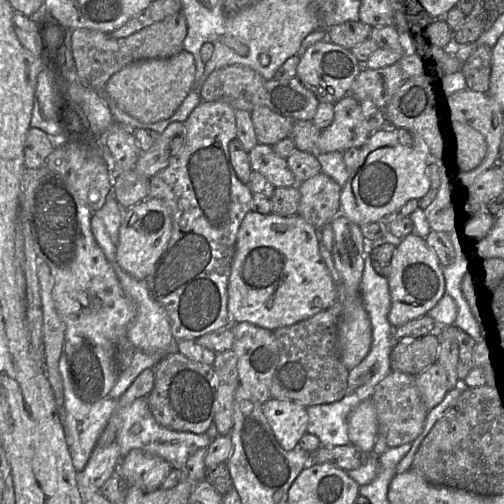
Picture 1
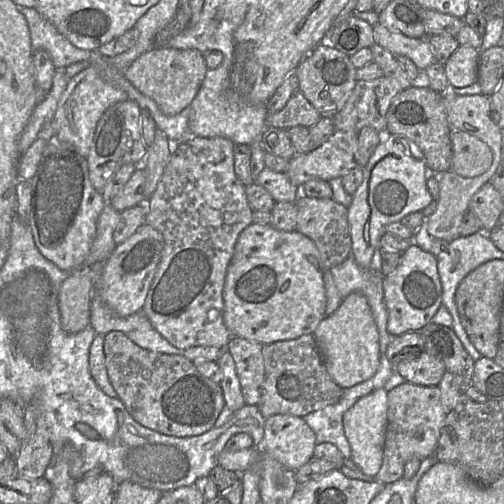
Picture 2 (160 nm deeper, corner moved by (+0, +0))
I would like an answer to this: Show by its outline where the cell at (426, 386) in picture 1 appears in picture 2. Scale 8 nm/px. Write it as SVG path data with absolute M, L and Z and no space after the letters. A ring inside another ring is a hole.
M405 382L389 390L383 461L375 480L384 485L393 483L403 478L404 466L408 461L434 457L445 416L439 386Z

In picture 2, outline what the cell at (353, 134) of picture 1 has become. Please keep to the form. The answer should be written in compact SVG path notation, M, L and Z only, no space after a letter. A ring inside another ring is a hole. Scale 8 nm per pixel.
M335 130L320 146L305 154L296 154L289 160L286 175L301 190L301 186L309 180L321 179L330 181L343 177L352 168L358 166L358 133L355 131Z

